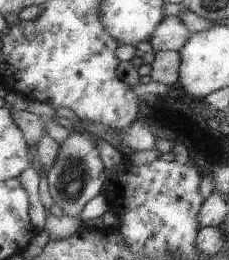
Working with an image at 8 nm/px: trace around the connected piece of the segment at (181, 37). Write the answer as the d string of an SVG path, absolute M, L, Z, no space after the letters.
M167 16L154 31L150 43L156 53L160 51L180 52L192 35L193 33L178 16Z

